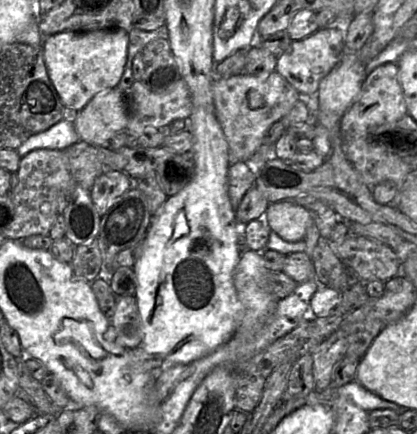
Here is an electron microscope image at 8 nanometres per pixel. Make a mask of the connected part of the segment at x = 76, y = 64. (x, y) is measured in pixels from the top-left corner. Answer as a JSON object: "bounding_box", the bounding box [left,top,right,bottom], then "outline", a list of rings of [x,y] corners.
{"bounding_box":[42,28,128,111],"outline":[[[119,28],[64,31],[48,37],[42,44],[44,60],[63,106],[81,111],[96,94],[117,87],[127,62],[128,43],[128,31]]]}

